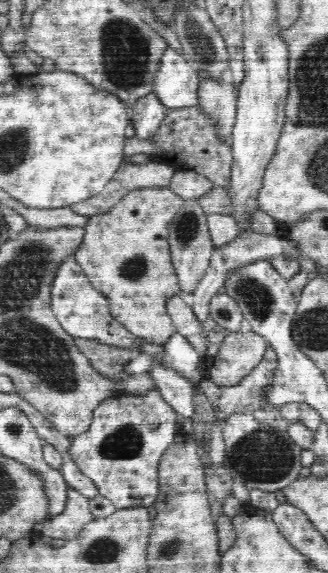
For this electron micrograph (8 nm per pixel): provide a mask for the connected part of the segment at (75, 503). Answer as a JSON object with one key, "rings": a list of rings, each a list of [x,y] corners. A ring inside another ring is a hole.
{"rings":[[[70,486],[67,487],[67,490],[64,513],[49,516],[36,525],[36,529],[52,539],[64,539],[64,541],[74,539],[90,521],[94,520],[88,509],[90,498]]]}

